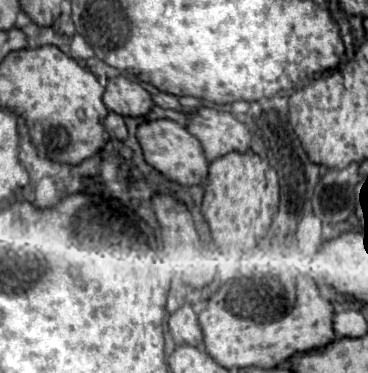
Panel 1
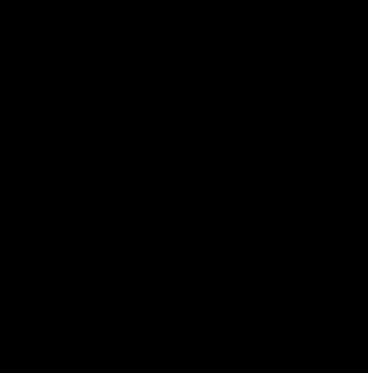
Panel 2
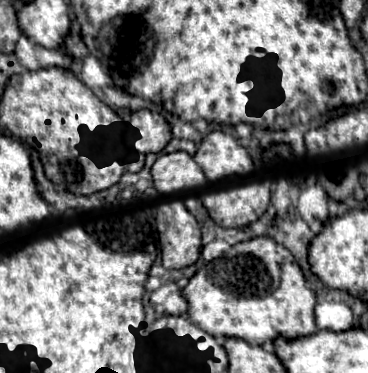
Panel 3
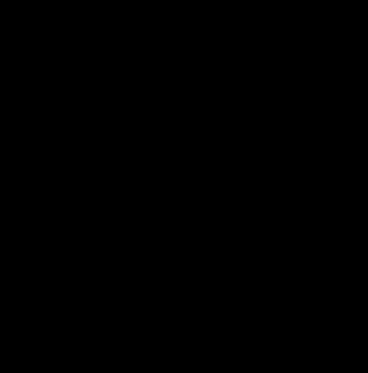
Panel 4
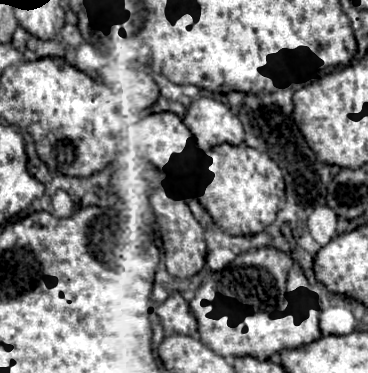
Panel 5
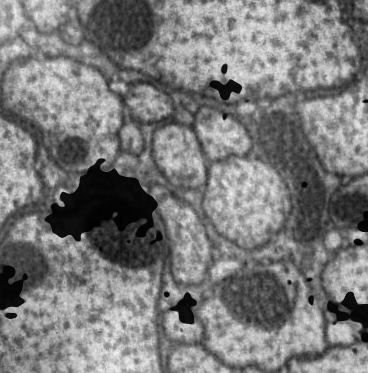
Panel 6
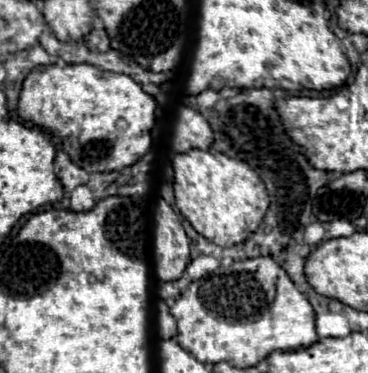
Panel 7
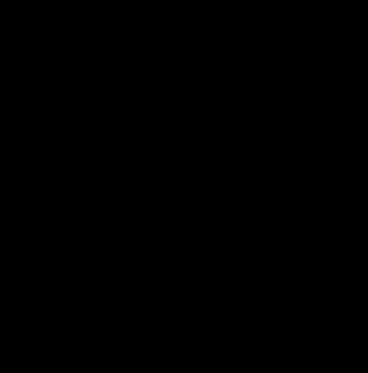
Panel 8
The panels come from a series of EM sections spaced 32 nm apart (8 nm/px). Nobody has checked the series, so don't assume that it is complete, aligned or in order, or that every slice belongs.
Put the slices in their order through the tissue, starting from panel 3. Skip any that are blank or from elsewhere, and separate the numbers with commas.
3, 5, 1, 7, 6

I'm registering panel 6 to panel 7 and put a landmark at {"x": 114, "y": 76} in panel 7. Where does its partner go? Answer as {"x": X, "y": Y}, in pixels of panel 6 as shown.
{"x": 86, "y": 68}

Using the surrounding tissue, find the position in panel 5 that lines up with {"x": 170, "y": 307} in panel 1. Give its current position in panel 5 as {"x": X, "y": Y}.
{"x": 157, "y": 297}

